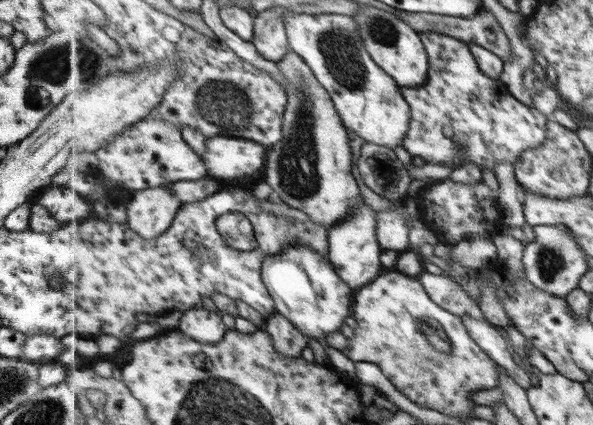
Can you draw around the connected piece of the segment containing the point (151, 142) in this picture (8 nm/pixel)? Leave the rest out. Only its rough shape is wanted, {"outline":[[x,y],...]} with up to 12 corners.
{"outline":[[145,117],[89,166],[129,193],[209,175],[182,130]]}

